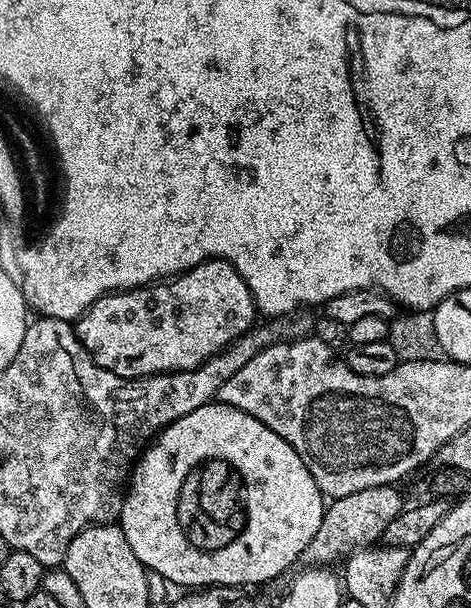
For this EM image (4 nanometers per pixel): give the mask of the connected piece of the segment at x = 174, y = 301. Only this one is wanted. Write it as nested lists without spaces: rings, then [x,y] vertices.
[[[205,259],[204,262],[199,263],[197,267],[192,267],[189,271],[169,278],[167,281],[157,281],[151,285],[134,287],[122,291],[113,291],[104,295],[97,303],[93,303],[92,306],[80,316],[78,320],[78,334],[80,344],[88,350],[88,356],[102,369],[106,369],[118,377],[142,379],[146,375],[158,375],[170,371],[189,371],[191,367],[199,367],[200,364],[207,361],[209,357],[223,351],[225,347],[229,347],[239,335],[244,335],[248,331],[251,331],[254,324],[257,322],[256,315],[258,316],[256,302],[252,299],[252,294],[246,285],[246,281],[234,269],[234,265],[229,263],[226,259]]]

